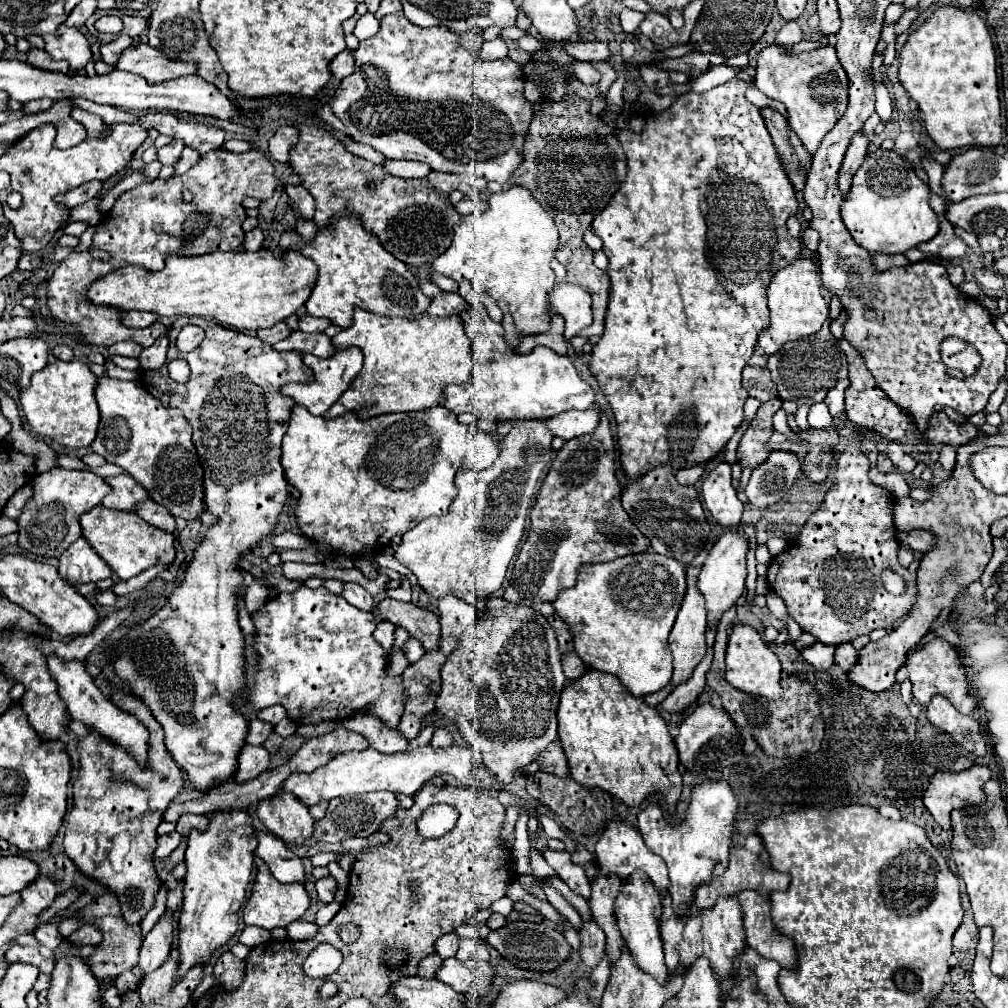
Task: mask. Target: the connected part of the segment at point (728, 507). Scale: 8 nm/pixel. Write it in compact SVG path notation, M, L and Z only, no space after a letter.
M724 461L710 471L708 479L702 481L702 497L706 509L722 527L738 527L742 519L742 501L736 497L736 489L730 483L730 471L730 463Z

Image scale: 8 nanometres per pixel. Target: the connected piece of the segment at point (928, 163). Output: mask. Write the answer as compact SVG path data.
M922 157L920 161L922 161L924 171L926 171L926 173L928 173L928 177L930 177L930 189L932 189L934 193L938 193L938 195L942 195L942 197L944 197L942 187L940 187L940 179L942 179L942 175L944 175L944 167L942 167L940 163L936 163L936 161L932 161L932 159L928 159L928 157Z

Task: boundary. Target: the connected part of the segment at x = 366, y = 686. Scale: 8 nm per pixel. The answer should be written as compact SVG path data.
M302 585L294 593L278 593L268 599L258 611L252 613L252 621L256 629L252 649L258 657L258 667L248 703L254 711L282 705L296 725L314 725L320 721L338 719L344 721L358 713L370 713L386 727L398 727L408 695L404 691L402 677L392 677L388 673L388 651L382 649L372 637L376 629L376 617L372 613L352 607L344 597L332 595L326 587L308 589Z

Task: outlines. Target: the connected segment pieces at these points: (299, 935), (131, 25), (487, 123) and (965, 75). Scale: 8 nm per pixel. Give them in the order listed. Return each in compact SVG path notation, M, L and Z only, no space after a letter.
M306 921L290 923L286 929L288 929L290 939L310 939L318 931L318 927L314 923L306 923Z
M120 15L120 19L124 21L124 29L120 31L120 35L136 37L146 29L146 19L136 19L136 17L126 17L126 15Z
M404 13L382 17L378 33L360 41L360 47L354 51L354 73L342 79L334 99L324 105L318 115L332 129L338 129L358 143L372 145L390 159L422 161L434 171L474 173L486 181L504 185L524 161L524 137L534 111L532 105L524 101L524 73L518 63L508 57L498 61L478 59L482 31L482 27L472 27L466 33L456 33L448 27L422 29L410 23Z
M940 7L934 15L910 33L908 43L900 53L900 83L924 113L928 135L942 151L962 147L996 147L1002 140L1002 118L999 82L996 72L997 57L988 35L986 23L960 7Z

